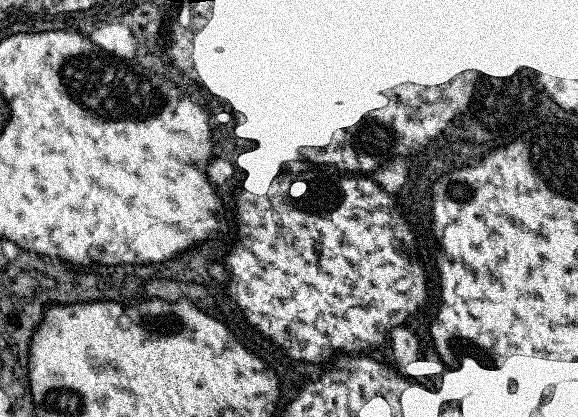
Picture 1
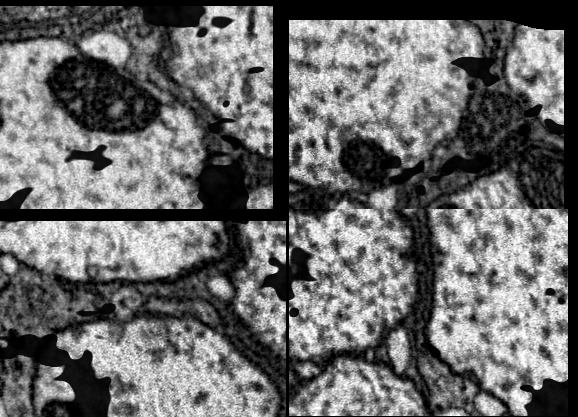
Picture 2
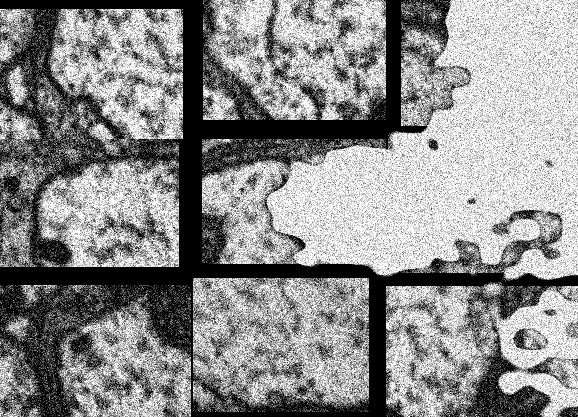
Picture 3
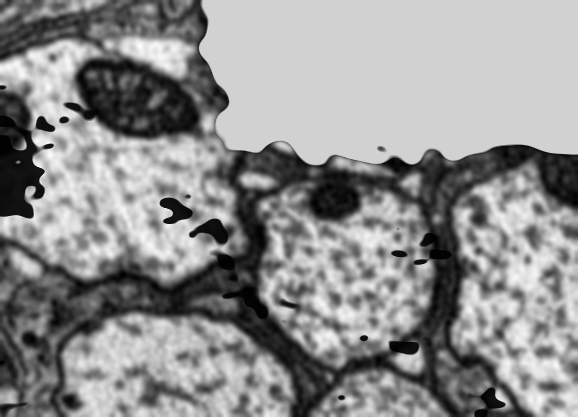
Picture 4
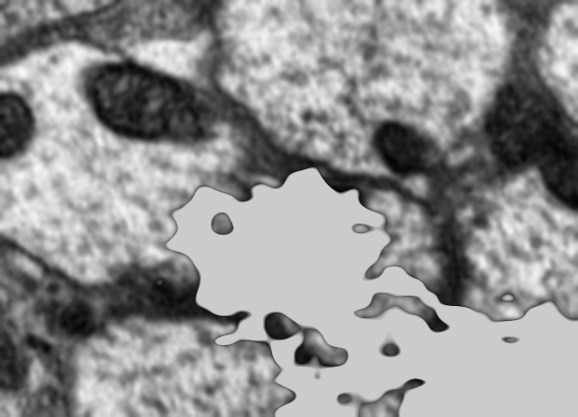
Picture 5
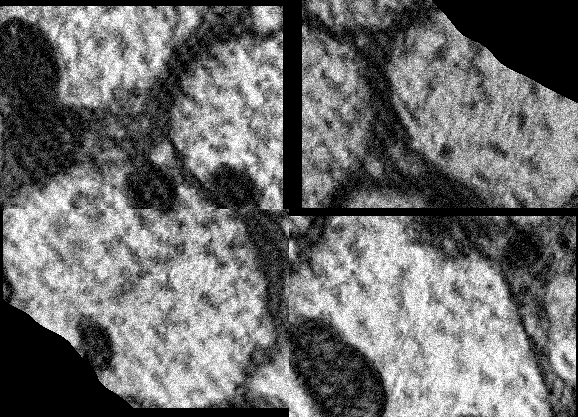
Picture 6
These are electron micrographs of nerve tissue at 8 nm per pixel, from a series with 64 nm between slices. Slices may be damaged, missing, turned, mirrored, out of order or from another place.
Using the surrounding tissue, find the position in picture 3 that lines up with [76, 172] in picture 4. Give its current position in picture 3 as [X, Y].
[252, 306]

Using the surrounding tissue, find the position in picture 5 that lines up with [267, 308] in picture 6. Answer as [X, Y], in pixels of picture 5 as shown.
[245, 107]

